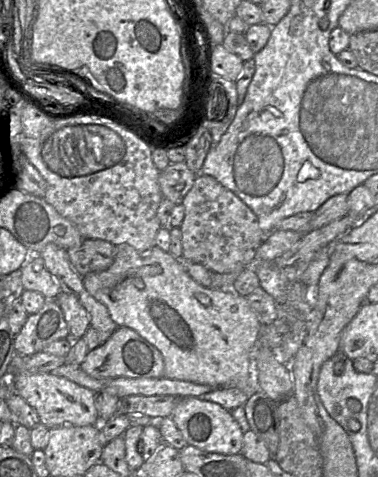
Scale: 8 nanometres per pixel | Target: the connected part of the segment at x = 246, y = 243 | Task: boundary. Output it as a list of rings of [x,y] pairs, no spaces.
[[[196,174],[190,191],[182,200],[185,216],[179,227],[182,235],[182,262],[194,262],[212,273],[241,271],[268,237],[259,227],[256,214],[233,192],[211,176]]]

